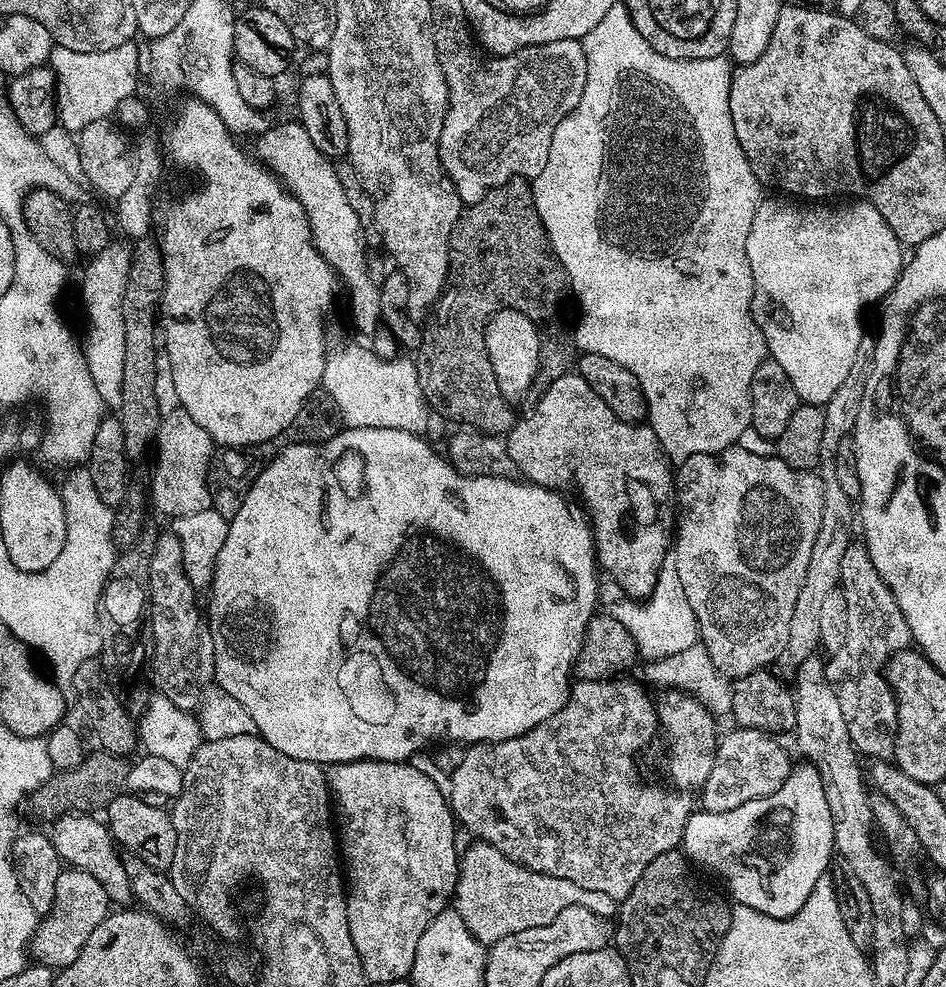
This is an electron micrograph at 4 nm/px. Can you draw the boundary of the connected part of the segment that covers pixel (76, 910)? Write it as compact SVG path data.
M65 867L58 874L58 882L54 886L52 908L37 923L36 933L32 935L31 959L53 970L70 966L74 958L82 954L82 946L86 946L86 938L94 934L98 922L102 922L109 911L110 901L106 890L102 890L102 882L98 882L94 874L86 874L80 868Z

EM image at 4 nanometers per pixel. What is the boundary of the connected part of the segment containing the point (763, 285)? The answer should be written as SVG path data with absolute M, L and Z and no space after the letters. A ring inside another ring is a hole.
M776 194L769 196L772 196L769 200L768 197L761 199L758 210L754 210L754 222L750 222L750 238L746 238L746 258L750 262L750 274L754 278L752 312L757 326L764 335L768 356L774 362L778 362L778 366L782 366L782 370L786 370L786 378L790 378L801 401L822 406L831 398L834 390L838 390L838 386L845 380L846 374L850 374L850 366L853 365L858 344L866 335L866 329L860 319L863 318L868 304L874 303L873 305L875 305L877 302L883 301L884 297L888 295L888 291L896 285L896 279L900 277L900 269L906 263L906 252L899 238L894 234L894 230L890 230L886 218L882 218L882 214L878 214L878 210L867 200L856 198L840 205L836 204L840 202L805 202L800 198L781 198Z

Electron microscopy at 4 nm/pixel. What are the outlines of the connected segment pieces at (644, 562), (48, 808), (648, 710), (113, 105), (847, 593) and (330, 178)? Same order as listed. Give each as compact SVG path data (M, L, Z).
M569 374L555 380L547 390L540 396L538 403L530 409L530 411L521 416L517 420L516 425L506 433L506 441L508 446L509 458L515 471L519 473L523 479L530 484L538 484L543 488L554 488L557 490L567 489L567 484L573 480L576 488L580 491L578 497L579 503L582 505L592 526L592 536L596 539L596 552L598 564L601 569L604 568L612 575L611 583L617 588L621 588L629 598L643 601L654 590L654 586L658 582L658 574L660 567L663 566L670 556L670 533L673 531L676 523L676 498L674 495L674 468L667 456L664 454L664 447L658 442L658 438L654 434L654 430L649 428L647 423L637 422L631 424L622 418L618 418L618 414L614 414L614 410L610 410L594 390L587 385L587 382L577 374Z
M103 750L89 751L74 770L56 772L42 786L33 788L30 793L32 812L41 816L45 822L51 822L57 816L69 814L96 814L107 809L111 800L125 791L128 775L132 769L129 757L119 756Z
M613 678L610 680L582 680L577 679L571 685L568 700L554 714L554 718L546 718L534 730L522 734L518 738L503 740L497 744L474 744L465 751L462 762L451 772L452 789L446 792L450 801L452 815L461 825L464 824L473 832L477 841L494 846L506 854L514 862L518 862L524 868L535 872L541 872L554 878L566 878L586 890L598 890L602 894L610 894L617 902L624 900L634 890L634 882L642 878L642 870L658 858L658 854L675 852L681 847L684 839L684 827L688 817L694 811L694 800L688 794L672 794L667 796L656 788L647 788L644 784L636 781L636 752L640 752L652 739L658 736L658 717L656 715L656 702L653 693L648 693L642 685L632 678Z
M131 40L116 46L114 50L104 51L76 51L60 45L53 47L49 56L49 65L57 84L54 90L54 99L57 107L57 119L62 127L71 132L79 132L95 120L113 117L122 101L135 95L138 82L138 66L142 64L142 58L140 62L140 54L135 44L136 42Z
M863 543L849 544L846 554L842 554L839 591L846 598L846 646L827 657L826 678L834 694L838 694L842 718L846 718L857 753L864 758L892 760L900 723L896 695L888 684L886 669L893 652L905 651L913 643L912 631L902 610L898 610L898 602L894 602L894 594L890 594L890 586L874 570L874 562Z
M295 119L285 124L276 122L272 127L255 137L255 155L267 167L280 177L285 188L302 202L302 210L306 210L306 218L310 222L312 240L316 249L326 258L329 265L336 269L336 275L348 286L351 299L348 302L352 310L352 324L360 332L372 332L380 328L382 321L379 308L381 285L371 277L369 268L369 245L362 230L362 222L358 222L358 214L350 207L346 198L346 190L342 190L342 182L338 182L336 164L314 146L313 139Z

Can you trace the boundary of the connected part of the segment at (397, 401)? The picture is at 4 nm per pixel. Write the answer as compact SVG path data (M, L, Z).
M360 344L329 351L324 361L323 391L334 398L341 421L349 428L393 428L423 434L430 409L411 359L383 360Z

